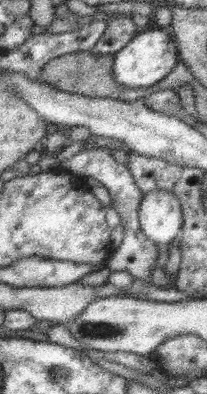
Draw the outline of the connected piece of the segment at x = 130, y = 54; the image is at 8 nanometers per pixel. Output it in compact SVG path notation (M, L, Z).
M151 24L136 32L124 47L115 53L112 76L114 76L116 83L126 87L126 89L150 88L164 79L178 61L177 48L169 30Z

